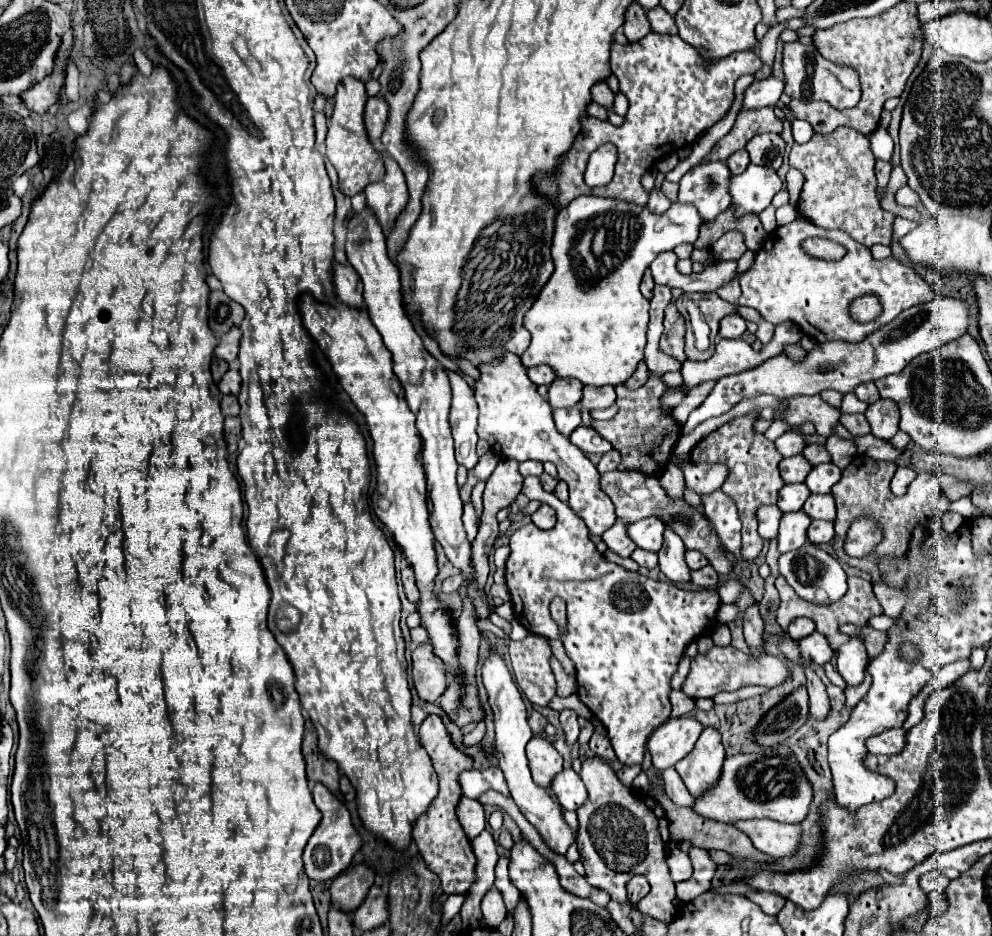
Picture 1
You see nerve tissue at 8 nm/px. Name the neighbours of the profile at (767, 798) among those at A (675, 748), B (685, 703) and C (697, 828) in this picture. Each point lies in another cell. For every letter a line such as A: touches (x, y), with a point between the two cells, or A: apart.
A: apart
B: apart
C: touches (708, 817)

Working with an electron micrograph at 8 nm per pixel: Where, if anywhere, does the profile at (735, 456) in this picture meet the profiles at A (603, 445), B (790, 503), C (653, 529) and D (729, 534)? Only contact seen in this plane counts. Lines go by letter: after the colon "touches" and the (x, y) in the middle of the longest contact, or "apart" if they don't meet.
A: apart
B: touches (778, 494)
C: apart
D: touches (738, 516)

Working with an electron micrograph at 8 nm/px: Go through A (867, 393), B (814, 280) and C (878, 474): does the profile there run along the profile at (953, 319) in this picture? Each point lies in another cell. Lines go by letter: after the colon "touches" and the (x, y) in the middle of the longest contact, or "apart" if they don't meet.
A: touches (862, 383)
B: touches (879, 328)
C: apart

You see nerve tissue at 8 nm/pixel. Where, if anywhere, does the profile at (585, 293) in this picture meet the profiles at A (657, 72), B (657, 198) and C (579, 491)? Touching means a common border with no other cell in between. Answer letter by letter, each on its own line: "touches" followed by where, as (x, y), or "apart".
A: touches (601, 197)
B: touches (656, 213)
C: touches (522, 363)

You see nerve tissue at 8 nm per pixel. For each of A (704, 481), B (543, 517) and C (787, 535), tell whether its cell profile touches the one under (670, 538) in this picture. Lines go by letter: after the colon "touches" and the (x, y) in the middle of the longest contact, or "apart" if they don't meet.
A: apart
B: apart
C: apart

